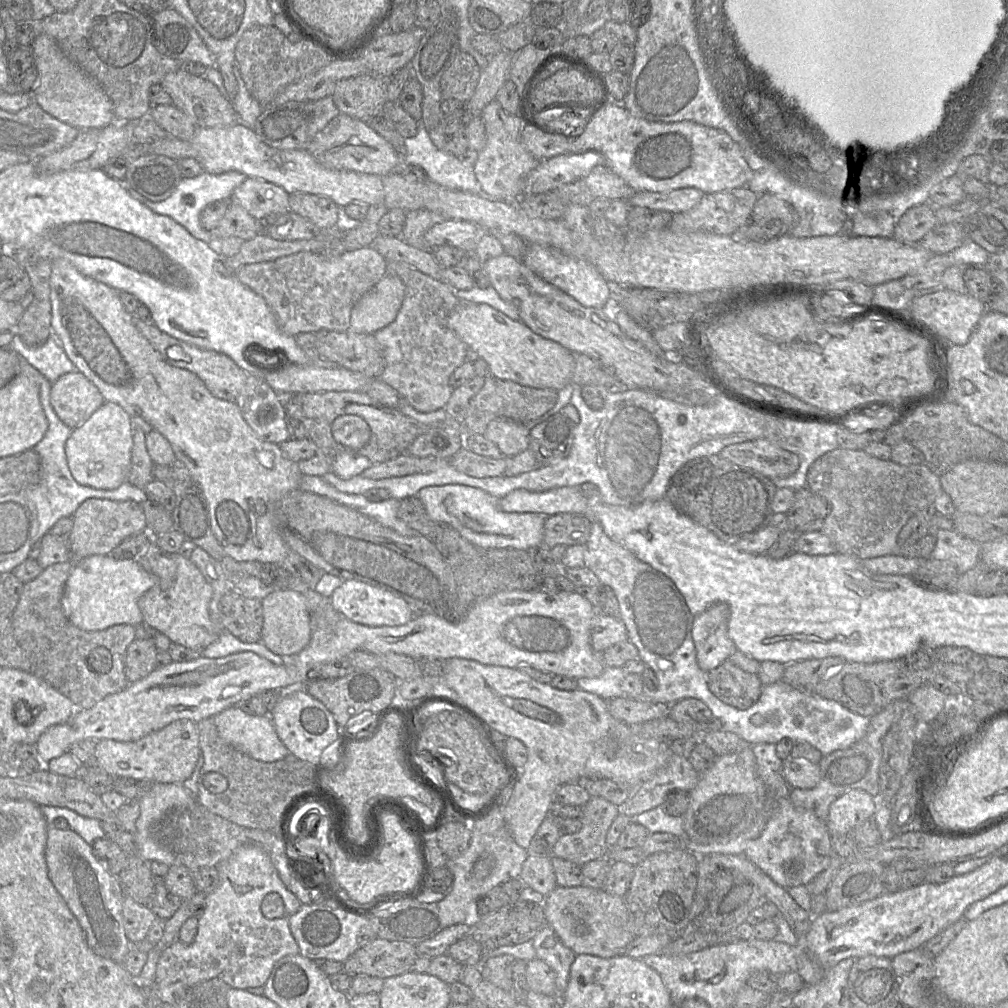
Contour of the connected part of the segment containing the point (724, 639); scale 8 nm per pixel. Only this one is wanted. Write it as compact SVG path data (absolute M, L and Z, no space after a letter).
M726 603L710 606L694 618L692 638L696 661L708 673L728 660L737 648L728 635L730 609Z

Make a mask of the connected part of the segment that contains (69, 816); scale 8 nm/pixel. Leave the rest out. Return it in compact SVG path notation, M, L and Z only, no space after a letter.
M44 805L41 806L41 810L48 823L48 827L52 827L54 818L63 817L67 820L69 828L90 845L96 839L105 837L101 822L97 819L80 815L67 807Z

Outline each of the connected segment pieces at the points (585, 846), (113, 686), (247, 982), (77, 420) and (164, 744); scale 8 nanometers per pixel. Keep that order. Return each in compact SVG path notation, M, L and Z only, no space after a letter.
M591 796L582 807L581 829L573 834L561 834L553 848L553 856L584 865L606 857L607 832L621 808L599 797Z
M72 561L53 564L43 569L43 571L35 579L25 583L18 604L11 615L11 621L14 637L32 664L32 673L46 680L60 693L69 698L76 709L90 709L106 696L118 693L124 690L130 684L125 675L125 660L127 648L136 638L136 626L130 624L118 624L104 630L85 631L73 625L70 620L65 616L61 604L65 590L65 584L71 572L72 565Z
M242 845L225 861L217 867L219 874L219 883L216 889L207 895L207 904L205 911L198 918L198 930L194 941L191 944L184 944L180 940L165 949L157 963L154 987L163 987L175 982L182 982L191 987L200 982L213 978L219 978L232 988L247 989L249 987L264 986L271 974L271 971L278 960L288 955L299 954L299 946L290 930L290 918L299 910L302 903L300 900L284 885L278 872L273 865L270 856L261 847L255 845Z
M73 371L52 383L50 402L59 419L74 430L82 426L106 400L83 373Z
M188 719L175 720L136 741L98 740L95 750L98 767L113 777L177 784L191 777L200 752L197 723Z

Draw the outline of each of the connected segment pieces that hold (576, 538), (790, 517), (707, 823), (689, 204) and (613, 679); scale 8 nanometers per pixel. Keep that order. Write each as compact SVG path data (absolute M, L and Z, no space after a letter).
M558 513L548 516L544 523L542 546L584 545L591 533L592 522L582 514Z
M807 487L795 492L793 504L786 512L788 530L819 531L830 512L827 500Z
M752 746L718 756L714 765L700 774L697 785L689 792L689 807L682 816L689 838L686 849L698 856L743 854L748 842L761 835L782 802L789 798L791 790L782 770L768 777L759 776Z
M695 188L659 193L637 192L628 203L630 207L645 207L651 210L669 212L674 215L692 209L704 195L705 193Z
M605 666L598 677L577 679L578 688L596 694L606 701L623 697L622 682L625 675L623 667Z

